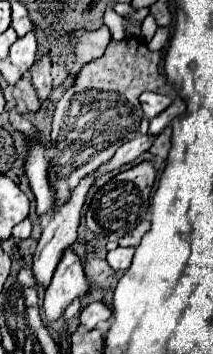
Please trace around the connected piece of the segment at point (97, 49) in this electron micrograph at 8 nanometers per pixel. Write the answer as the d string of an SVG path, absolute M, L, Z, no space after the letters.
M101 26L99 30L93 30L93 32L85 32L79 38L79 44L75 48L75 56L67 62L67 72L77 74L83 64L99 58L105 52L109 40L111 40L111 34L109 34L107 26Z

